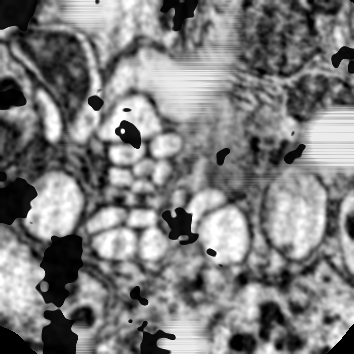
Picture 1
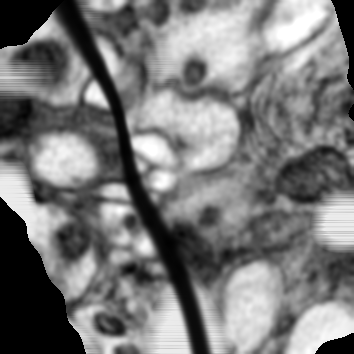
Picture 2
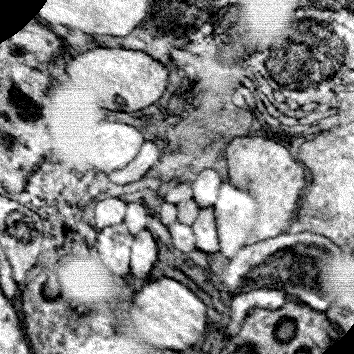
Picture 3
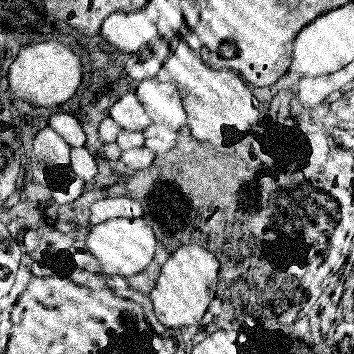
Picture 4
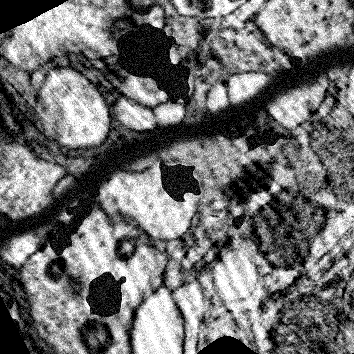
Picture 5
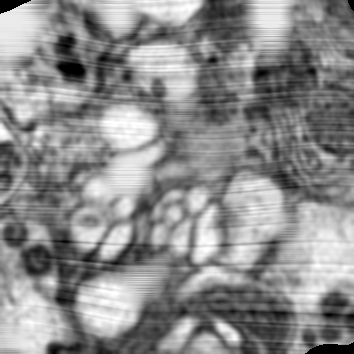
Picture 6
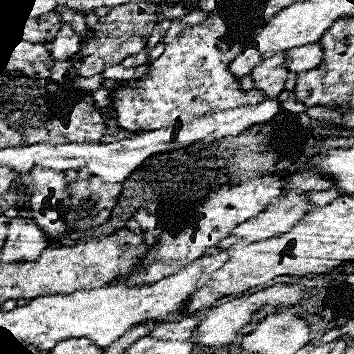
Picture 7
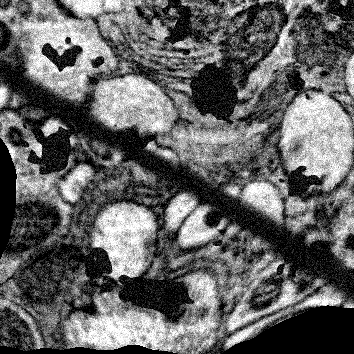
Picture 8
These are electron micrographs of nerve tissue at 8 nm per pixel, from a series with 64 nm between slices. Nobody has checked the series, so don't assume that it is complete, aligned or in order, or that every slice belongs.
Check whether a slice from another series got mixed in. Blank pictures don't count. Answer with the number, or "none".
7

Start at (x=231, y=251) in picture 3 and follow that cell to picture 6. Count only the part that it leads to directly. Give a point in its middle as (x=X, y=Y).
(x=209, y=236)

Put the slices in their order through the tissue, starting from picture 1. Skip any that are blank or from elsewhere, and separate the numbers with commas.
1, 3, 6, 8, 2, 4, 5

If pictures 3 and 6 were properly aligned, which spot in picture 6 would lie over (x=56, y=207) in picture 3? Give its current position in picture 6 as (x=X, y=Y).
(x=51, y=157)

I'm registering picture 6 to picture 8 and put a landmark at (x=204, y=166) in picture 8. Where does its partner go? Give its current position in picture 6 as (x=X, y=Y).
(x=186, y=166)

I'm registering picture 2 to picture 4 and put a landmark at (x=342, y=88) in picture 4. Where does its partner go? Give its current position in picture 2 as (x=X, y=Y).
(x=322, y=47)

